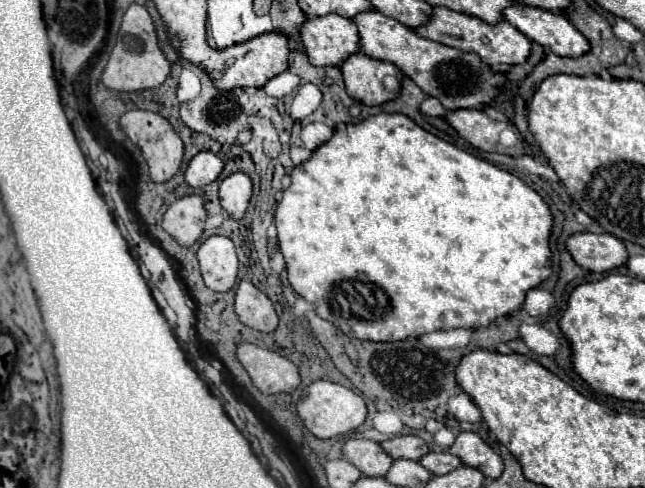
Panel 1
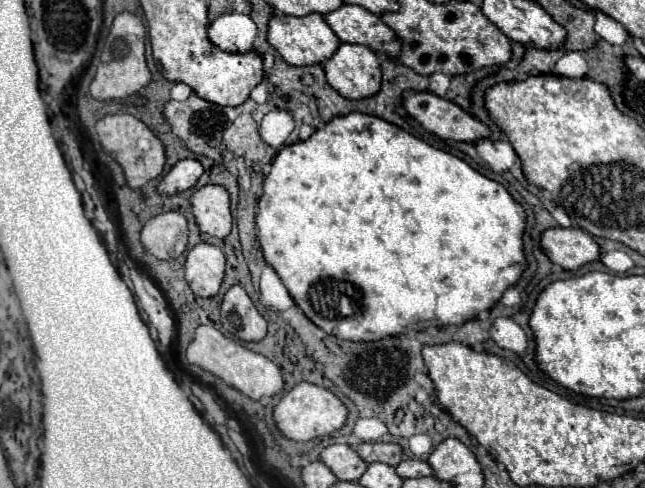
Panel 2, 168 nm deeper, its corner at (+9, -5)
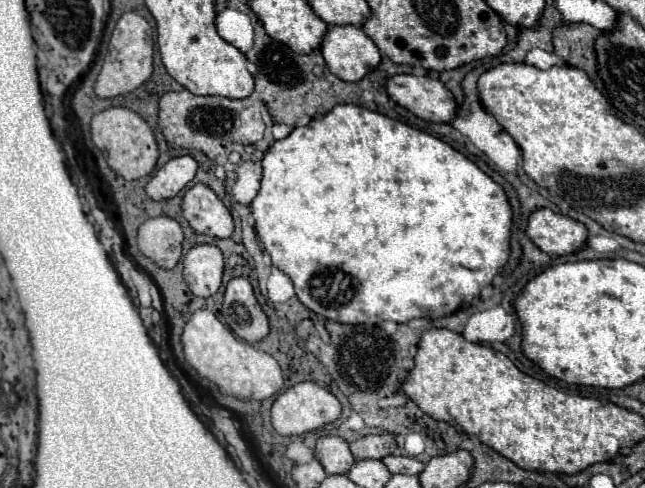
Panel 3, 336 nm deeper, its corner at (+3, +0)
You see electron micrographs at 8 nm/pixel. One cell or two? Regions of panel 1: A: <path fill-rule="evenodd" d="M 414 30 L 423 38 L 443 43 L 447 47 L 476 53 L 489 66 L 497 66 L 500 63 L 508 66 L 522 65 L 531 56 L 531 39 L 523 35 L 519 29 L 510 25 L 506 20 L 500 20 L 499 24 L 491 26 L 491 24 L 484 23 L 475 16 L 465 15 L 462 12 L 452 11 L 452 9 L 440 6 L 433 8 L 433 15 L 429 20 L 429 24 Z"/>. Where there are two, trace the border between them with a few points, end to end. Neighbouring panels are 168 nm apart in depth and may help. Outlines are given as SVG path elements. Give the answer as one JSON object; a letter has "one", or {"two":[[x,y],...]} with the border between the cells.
{"A":"one"}

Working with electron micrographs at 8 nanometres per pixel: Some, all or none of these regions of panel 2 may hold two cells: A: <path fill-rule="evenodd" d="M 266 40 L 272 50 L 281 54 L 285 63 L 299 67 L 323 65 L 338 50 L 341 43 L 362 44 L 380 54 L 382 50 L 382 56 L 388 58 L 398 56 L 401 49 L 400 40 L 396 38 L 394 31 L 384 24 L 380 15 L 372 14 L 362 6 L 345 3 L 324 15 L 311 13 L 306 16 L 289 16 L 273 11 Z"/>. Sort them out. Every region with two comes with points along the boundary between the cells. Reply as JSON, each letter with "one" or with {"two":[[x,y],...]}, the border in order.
{"A":{"two":[[323,15],[323,20],[341,42]]}}

